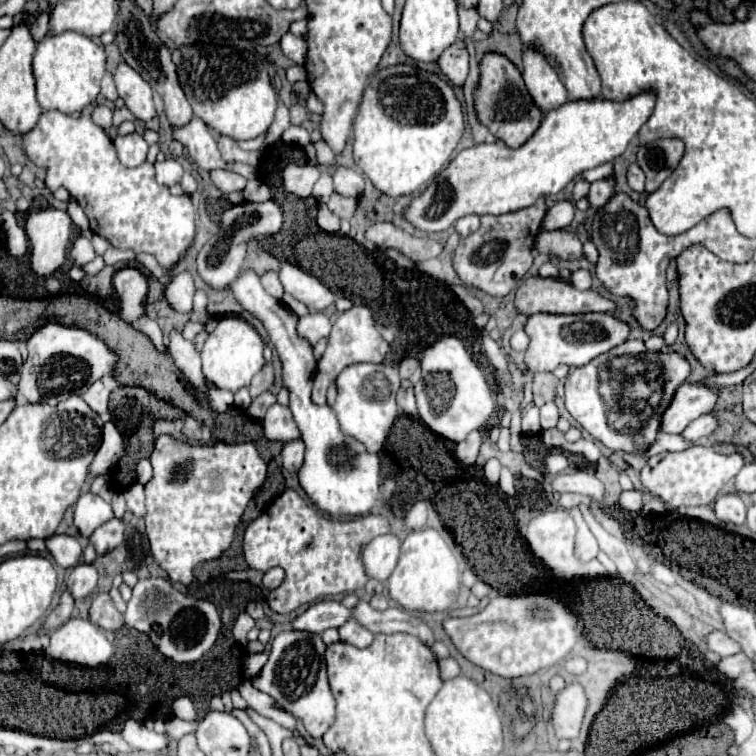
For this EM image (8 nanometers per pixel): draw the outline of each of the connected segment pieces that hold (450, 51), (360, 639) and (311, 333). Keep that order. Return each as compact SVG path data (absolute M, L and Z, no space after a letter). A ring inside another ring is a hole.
M457 39L451 47L447 47L443 51L443 55L439 57L439 69L455 83L455 85L463 85L467 73L469 73L469 53L465 49L465 41Z
M347 619L345 625L339 627L339 635L341 635L341 641L351 643L355 647L367 647L373 641L373 633L365 629L361 623L357 623L355 619Z
M307 313L297 321L297 333L315 347L331 331L331 319L325 313Z

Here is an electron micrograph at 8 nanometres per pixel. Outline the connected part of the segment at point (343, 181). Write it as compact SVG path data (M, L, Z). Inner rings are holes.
M335 167L335 173L333 173L333 183L335 183L335 191L345 195L345 197L359 197L363 193L363 177L349 169L349 167Z

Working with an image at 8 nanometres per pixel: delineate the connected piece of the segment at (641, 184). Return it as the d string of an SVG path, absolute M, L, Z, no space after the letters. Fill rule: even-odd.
M633 163L627 171L627 181L629 181L629 187L637 193L643 193L645 189L645 173L641 171L641 167L637 163Z

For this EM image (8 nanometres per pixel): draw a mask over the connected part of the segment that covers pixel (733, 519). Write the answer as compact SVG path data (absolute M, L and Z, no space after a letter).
M737 493L731 495L721 495L715 501L715 515L725 521L725 523L735 523L735 525L743 525L745 523L745 503Z

